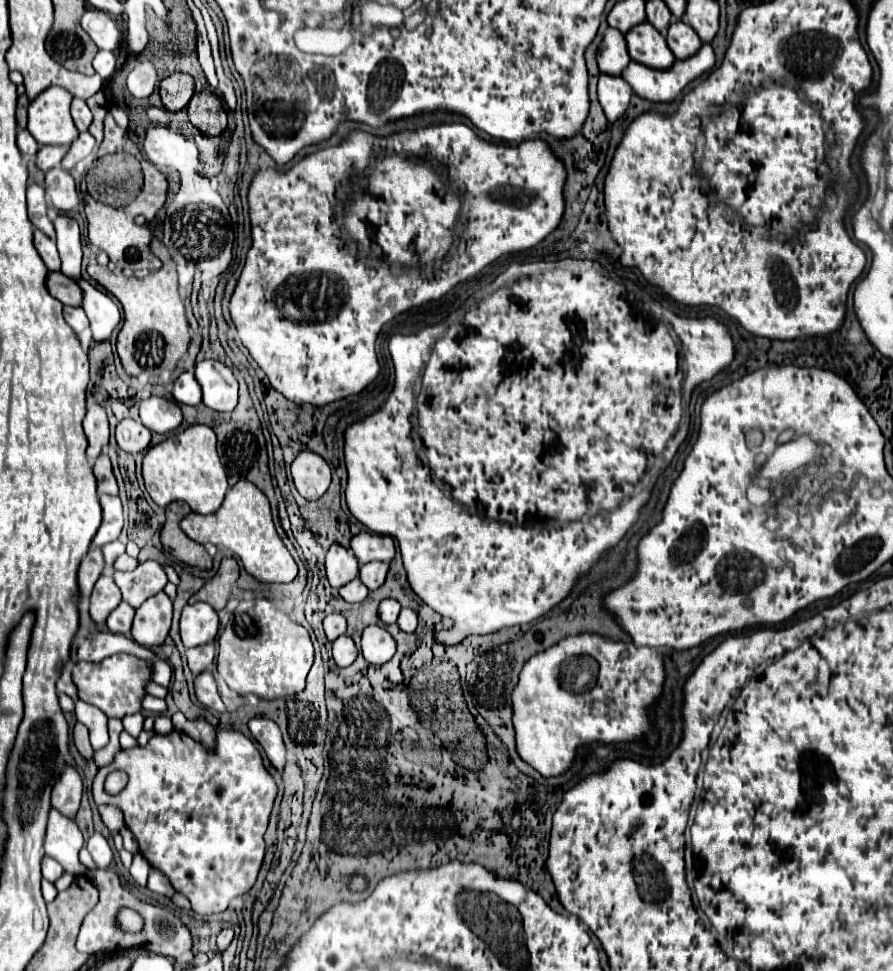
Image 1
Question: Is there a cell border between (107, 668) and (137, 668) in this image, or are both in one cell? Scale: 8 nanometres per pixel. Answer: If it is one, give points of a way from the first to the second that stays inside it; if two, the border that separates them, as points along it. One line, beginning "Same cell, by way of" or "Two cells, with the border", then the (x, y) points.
Same cell, by way of (122, 668)

